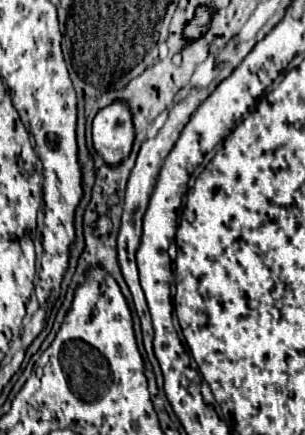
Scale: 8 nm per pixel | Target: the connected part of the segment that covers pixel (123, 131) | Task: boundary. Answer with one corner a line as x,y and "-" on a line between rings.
121,102
99,110
93,120
93,144
109,166
117,166
133,146
133,124
129,108

